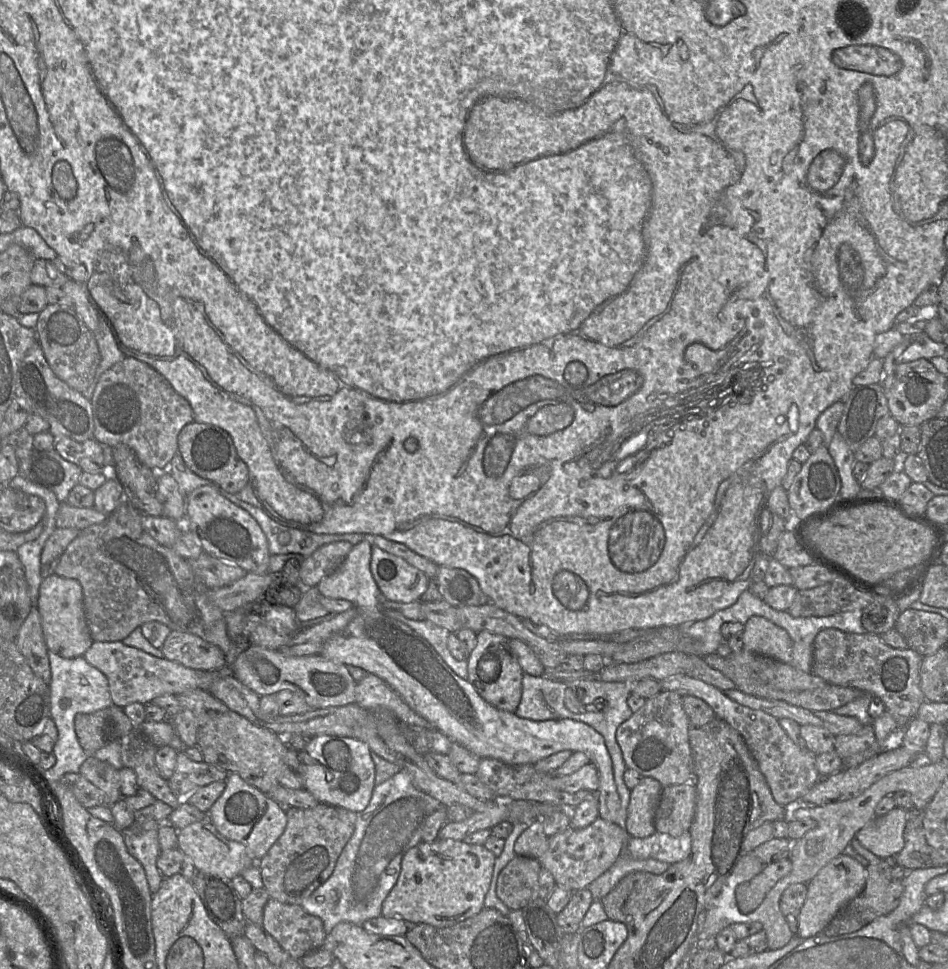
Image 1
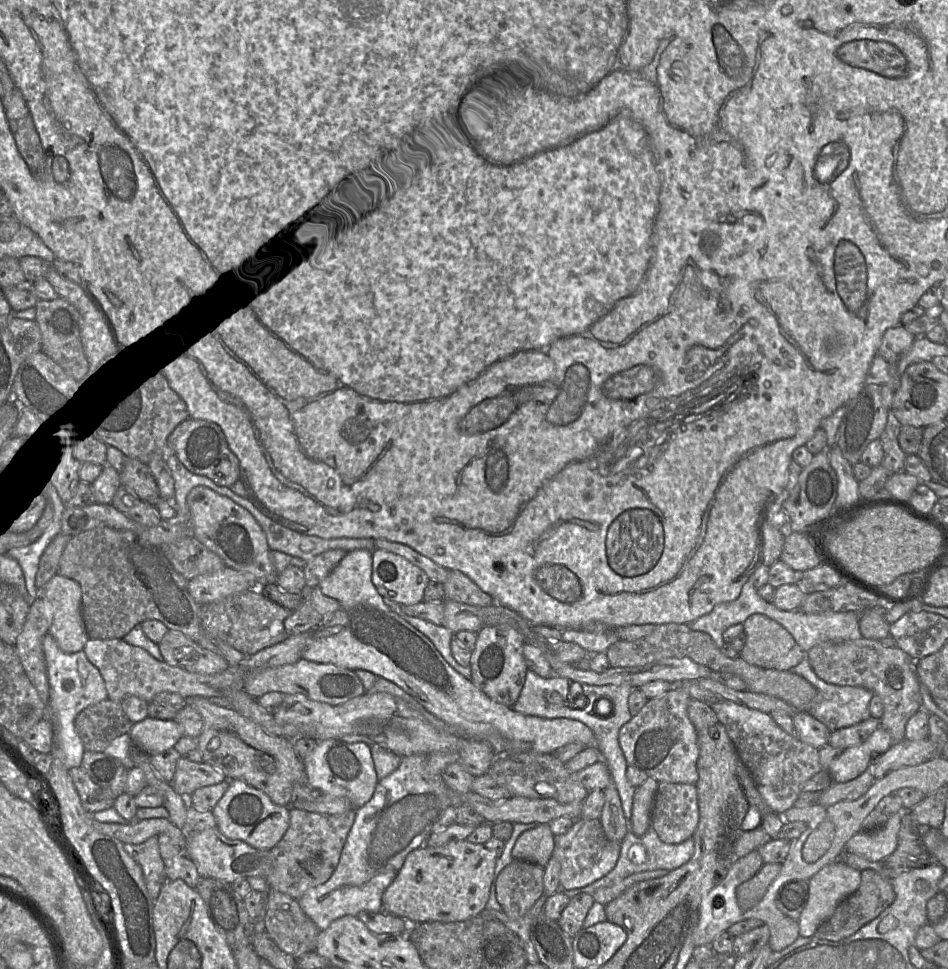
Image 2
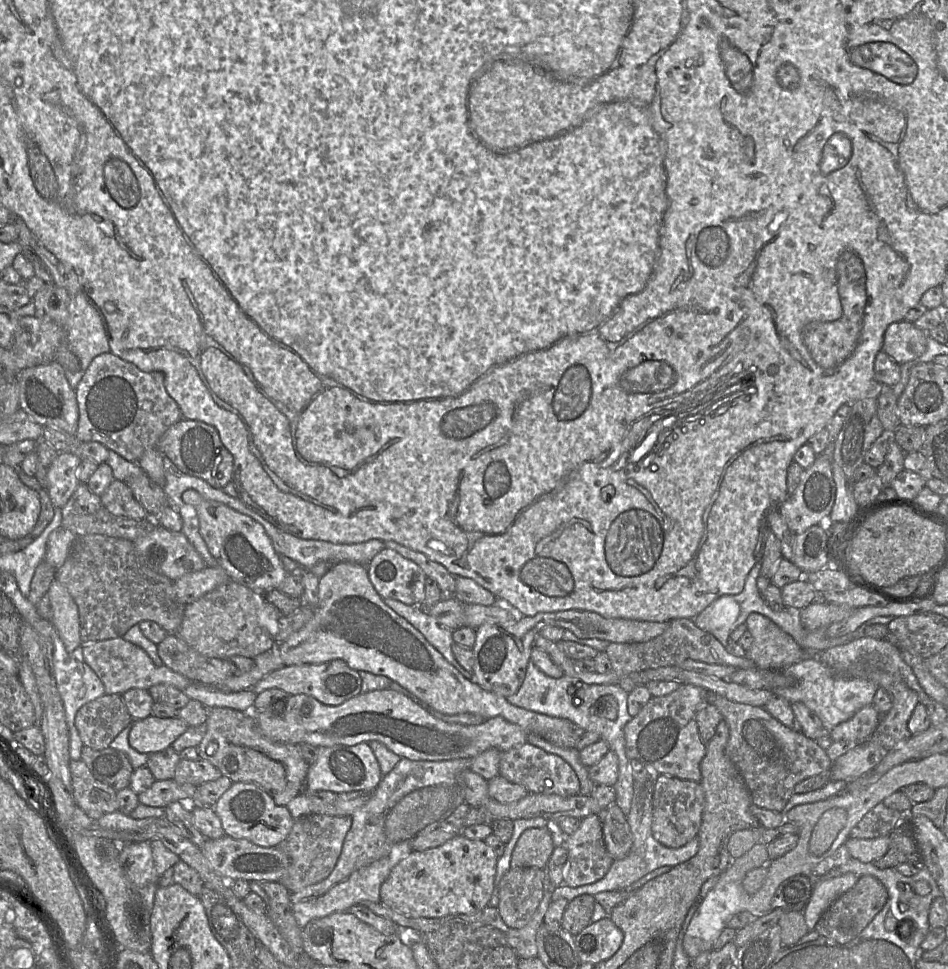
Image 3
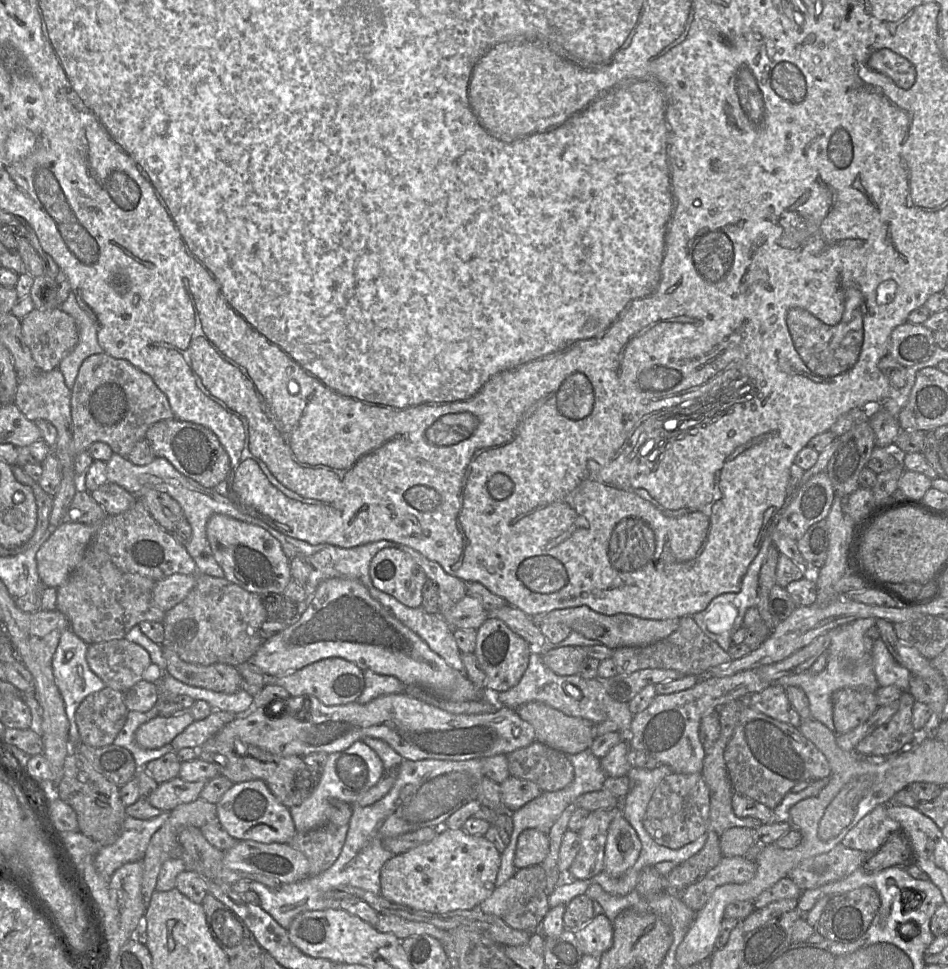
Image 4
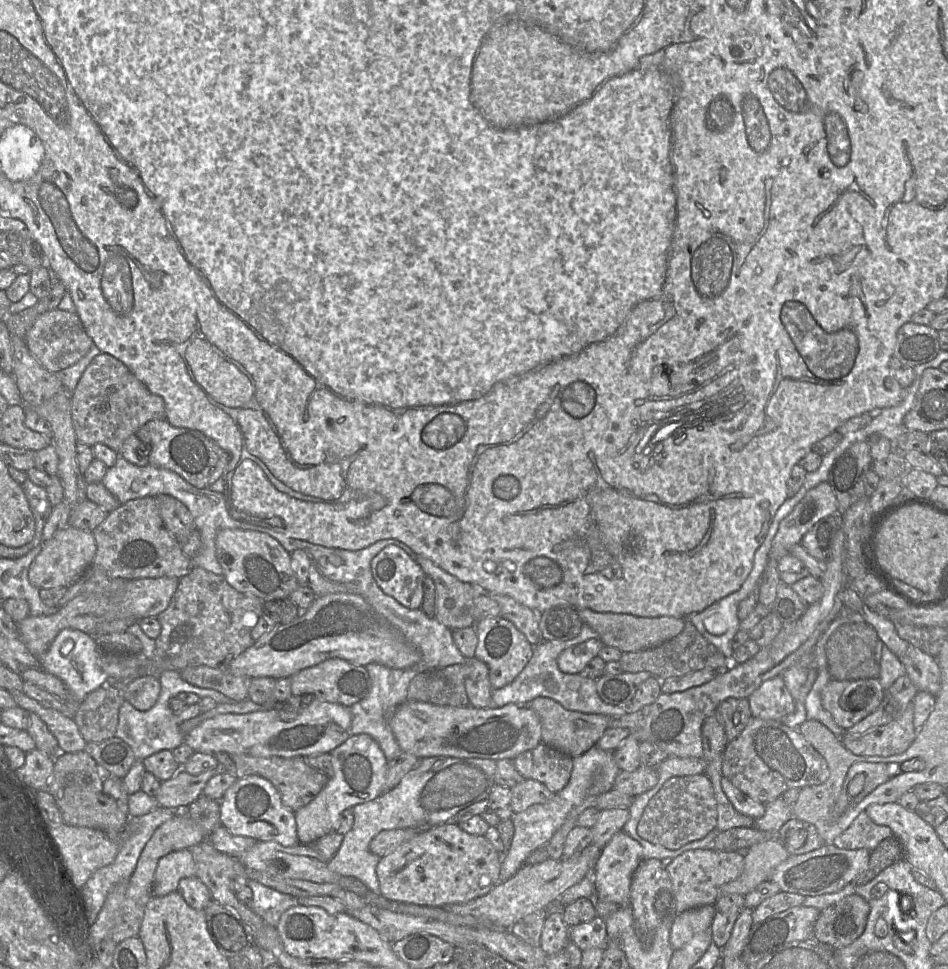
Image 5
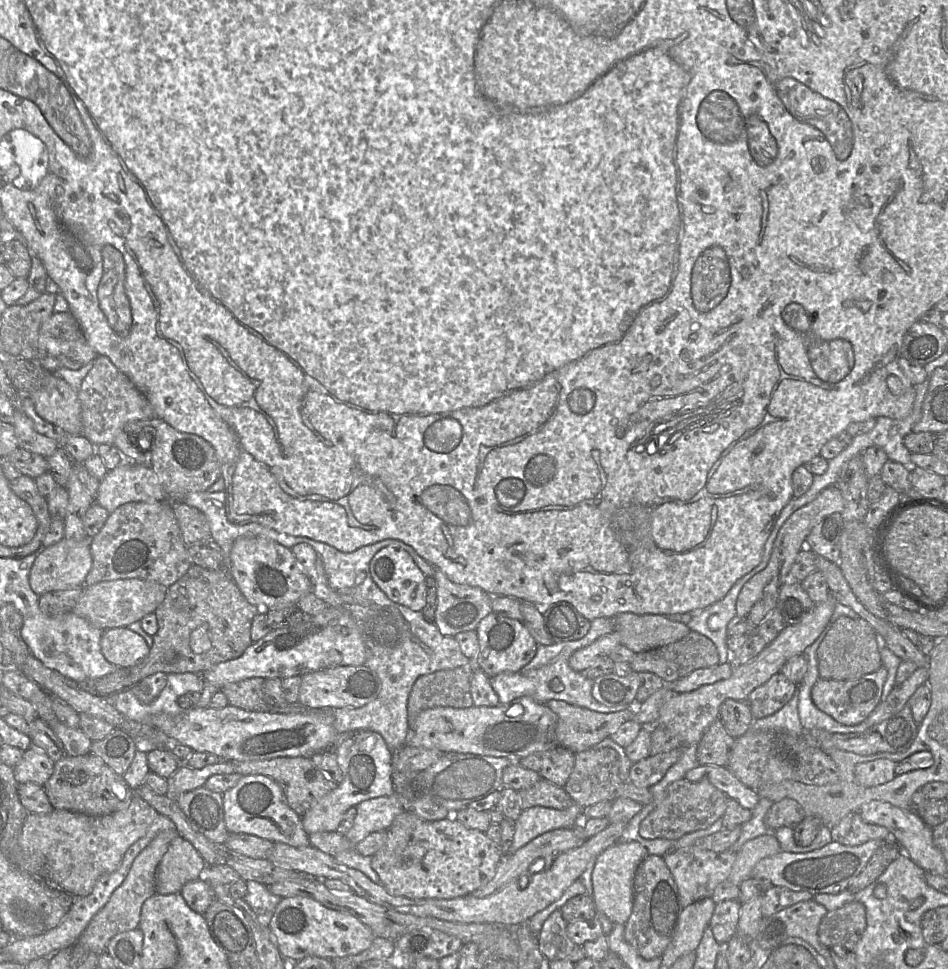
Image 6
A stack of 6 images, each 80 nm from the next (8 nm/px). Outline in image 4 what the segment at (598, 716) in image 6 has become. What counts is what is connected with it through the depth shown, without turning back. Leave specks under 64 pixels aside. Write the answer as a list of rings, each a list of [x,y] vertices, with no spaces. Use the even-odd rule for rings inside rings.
[[[528,702],[517,707],[516,712],[533,726],[537,742],[565,755],[589,749],[595,739],[595,724],[568,716],[543,702]]]

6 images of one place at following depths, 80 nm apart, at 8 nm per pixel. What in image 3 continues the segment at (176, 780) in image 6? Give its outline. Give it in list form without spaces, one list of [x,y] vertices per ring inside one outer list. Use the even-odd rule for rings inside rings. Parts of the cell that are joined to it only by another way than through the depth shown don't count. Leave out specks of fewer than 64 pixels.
[[[174,779],[155,781],[151,787],[138,795],[138,801],[150,807],[165,808],[175,801],[191,803],[196,790],[197,786],[179,784]]]

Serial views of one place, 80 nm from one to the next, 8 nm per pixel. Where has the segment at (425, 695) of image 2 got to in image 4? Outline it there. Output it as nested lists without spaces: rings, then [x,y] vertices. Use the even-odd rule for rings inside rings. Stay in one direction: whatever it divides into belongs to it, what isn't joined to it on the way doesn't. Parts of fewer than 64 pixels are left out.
[[[347,578],[322,580],[309,599],[305,613],[280,633],[264,640],[250,662],[267,678],[274,678],[326,658],[343,658],[354,663],[362,671],[371,670],[377,674],[394,676],[404,685],[419,685],[451,701],[484,700],[494,705],[495,709],[502,707],[497,700],[499,692],[486,687],[484,690],[475,687],[464,674],[450,667],[416,633],[375,600],[369,590],[357,580]]]

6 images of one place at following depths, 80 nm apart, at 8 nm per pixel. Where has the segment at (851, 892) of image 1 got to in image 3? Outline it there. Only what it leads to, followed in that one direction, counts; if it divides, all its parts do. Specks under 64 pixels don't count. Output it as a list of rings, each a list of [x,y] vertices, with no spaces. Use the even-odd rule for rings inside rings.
[[[846,873],[834,878],[818,878],[814,880],[813,890],[809,902],[803,910],[809,931],[815,928],[821,915],[842,894],[850,890],[859,877],[853,873]]]

